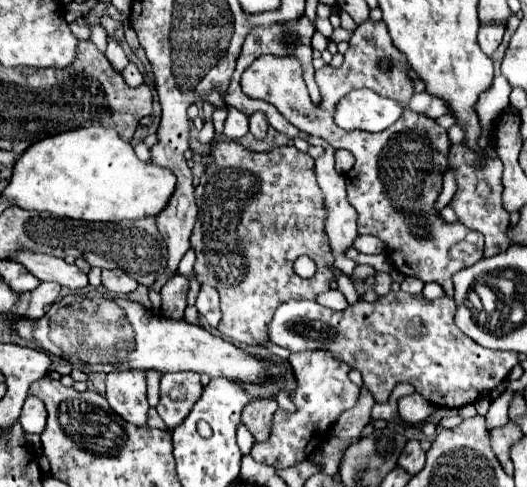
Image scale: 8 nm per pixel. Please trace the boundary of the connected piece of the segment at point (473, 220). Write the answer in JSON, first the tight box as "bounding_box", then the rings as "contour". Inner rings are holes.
{"bounding_box":[450,145,510,257],"contour":[[[452,145],[450,149],[450,169],[456,171],[458,191],[452,199],[452,207],[458,215],[458,221],[466,227],[478,231],[486,239],[484,257],[494,257],[504,253],[510,247],[508,223],[510,215],[502,207],[502,161],[498,157],[480,157],[466,145]]]}

